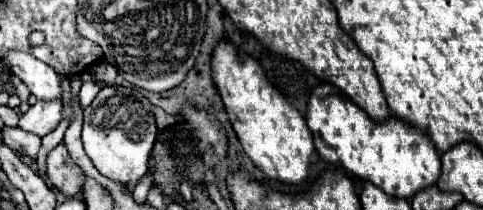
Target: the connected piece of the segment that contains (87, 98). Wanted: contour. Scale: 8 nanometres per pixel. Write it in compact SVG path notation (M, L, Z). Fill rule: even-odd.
M86 81L82 85L82 89L80 89L80 103L82 103L82 107L88 107L94 101L94 97L100 93L100 89L102 89L102 85Z

